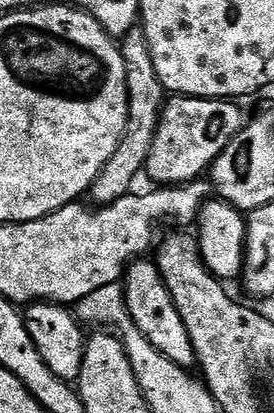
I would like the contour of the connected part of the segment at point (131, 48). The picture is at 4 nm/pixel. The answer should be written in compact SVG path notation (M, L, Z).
M140 25L133 26L125 34L125 37L120 39L119 45L123 64L127 68L129 119L121 143L115 148L115 152L107 160L107 164L101 169L97 179L93 181L91 187L92 205L97 208L110 206L115 200L125 197L134 189L133 181L139 176L142 177L145 160L149 155L149 148L153 143L153 137L161 119L161 112L167 101L165 85L159 80L159 72L155 72L155 64L151 64L151 52L147 48L147 40Z

